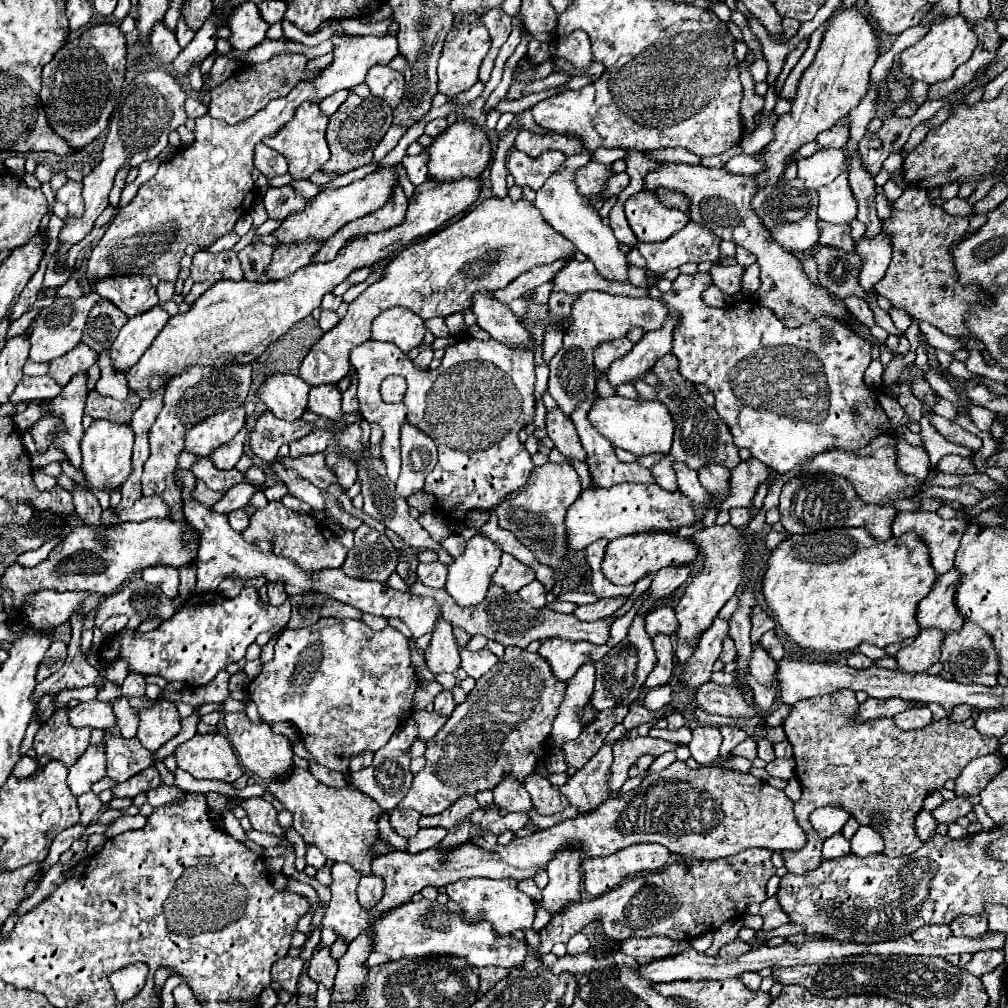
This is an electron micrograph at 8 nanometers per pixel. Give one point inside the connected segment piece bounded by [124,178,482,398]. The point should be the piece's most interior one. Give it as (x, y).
(232, 321)

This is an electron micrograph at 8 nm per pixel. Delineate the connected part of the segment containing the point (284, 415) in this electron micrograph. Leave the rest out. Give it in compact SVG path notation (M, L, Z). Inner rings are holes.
M270 374L260 384L260 400L282 420L296 420L304 414L310 386L294 374Z

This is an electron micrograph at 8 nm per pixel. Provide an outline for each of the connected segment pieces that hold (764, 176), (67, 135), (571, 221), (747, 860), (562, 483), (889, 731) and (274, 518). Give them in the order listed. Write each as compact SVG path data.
M856 4L840 8L840 12L826 20L820 48L814 62L804 70L798 82L792 98L792 110L778 118L774 124L774 140L756 156L764 164L764 170L754 176L758 190L774 184L776 178L784 174L784 170L794 162L794 154L802 144L816 140L822 130L832 128L854 106L860 104L860 100L870 92L870 70L880 56L880 46L880 38Z
M98 24L94 28L88 28L74 40L68 40L54 58L44 66L42 70L42 90L40 98L44 102L44 112L48 118L50 128L68 142L74 150L84 150L92 140L98 138L102 130L108 126L108 118L114 110L114 104L120 96L122 84L124 84L124 70L126 70L126 40L120 34L118 26L114 24Z
M582 148L582 152L572 154L566 160L566 168L560 170L558 174L554 174L552 178L548 178L544 182L544 186L540 190L536 190L536 200L534 206L540 210L540 214L544 216L544 220L556 230L560 232L564 238L568 238L570 242L574 242L574 246L584 252L596 266L598 274L606 280L616 280L616 282L628 282L628 262L624 252L618 246L618 240L614 238L610 226L602 224L598 212L588 206L584 202L584 198L578 194L578 188L574 184L574 172L576 168L588 164L592 160L592 154L588 152L588 148Z
M748 848L728 858L696 860L680 856L660 874L646 874L626 880L614 890L594 898L568 902L552 914L546 928L540 930L540 954L548 954L556 942L568 942L588 922L598 920L604 934L614 940L666 936L672 940L692 940L704 932L714 932L724 920L744 916L746 906L766 900L766 882L776 868L770 862L772 852L764 848Z
M546 462L532 470L528 482L510 492L492 512L498 516L498 524L516 534L516 538L532 550L532 554L546 566L558 572L558 580L566 578L568 570L568 548L566 548L566 528L564 528L564 514L568 506L580 496L582 486L578 480L576 470L570 462L552 464Z
M844 689L842 692L830 694L830 696L820 696L820 698L810 698L810 700L800 700L794 704L792 712L784 720L782 728L786 732L786 738L794 746L794 760L796 760L796 778L802 784L802 798L794 802L794 812L798 824L804 828L808 842L802 850L784 850L784 866L792 874L806 874L810 870L816 870L820 866L822 858L823 840L819 839L818 833L812 830L808 822L808 814L814 808L826 806L826 804L840 804L846 812L852 812L856 816L858 824L868 824L870 816L874 812L886 814L886 828L882 830L884 838L884 854L886 856L906 856L916 852L922 846L920 836L916 834L916 814L922 810L924 798L932 790L942 790L944 782L948 778L956 778L960 770L974 758L986 756L998 750L998 738L988 738L982 736L974 728L974 720L966 722L950 722L948 718L936 720L930 726L922 730L910 730L902 732L896 728L892 718L880 718L864 724L854 724L852 718L858 711L859 702L856 699L855 692L850 689Z
M270 502L266 508L258 508L250 518L250 526L242 532L242 538L252 544L260 540L270 542L272 552L276 556L294 560L294 564L306 572L318 572L324 568L340 568L346 556L346 548L336 540L334 532L324 522L320 522L312 514L286 510L282 502Z

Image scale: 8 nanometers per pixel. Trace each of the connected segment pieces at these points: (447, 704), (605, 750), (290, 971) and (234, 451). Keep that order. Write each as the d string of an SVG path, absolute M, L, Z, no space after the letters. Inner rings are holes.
M450 688L436 694L436 698L434 698L434 710L436 712L440 712L442 716L450 716L454 708L456 708L456 702L454 702L454 696L452 696Z
M604 742L598 754L592 756L590 762L582 770L578 770L574 776L568 778L564 786L558 790L570 800L570 804L578 806L578 810L592 810L600 802L608 800L608 770L612 764L612 747L615 742Z
M300 956L280 958L278 962L272 964L272 980L278 982L284 990L288 990L288 993L294 993L296 992L298 976L302 972L302 966L304 966L304 960Z
M242 428L230 442L226 442L224 446L220 446L216 450L216 454L212 454L212 462L216 462L216 466L220 466L222 470L226 468L234 468L236 462L240 460L240 456L244 454L244 446L248 442L248 430Z

